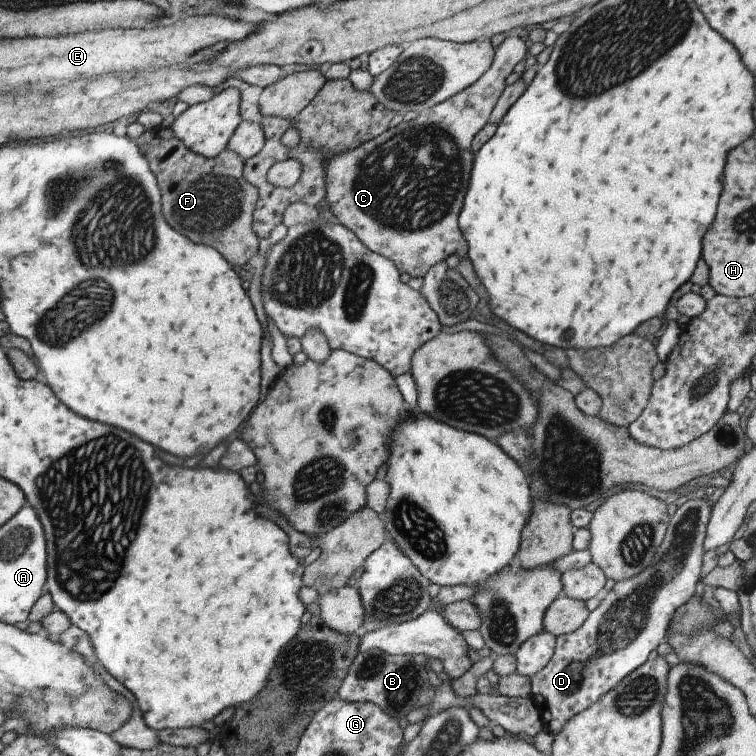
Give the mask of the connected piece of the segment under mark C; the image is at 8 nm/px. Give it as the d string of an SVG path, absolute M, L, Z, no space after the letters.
M506 37L495 51L490 68L466 89L420 113L414 120L402 121L370 142L325 162L325 198L338 222L349 228L366 248L391 260L401 273L422 278L434 265L445 262L452 254L460 254L462 260L468 258L468 246L458 228L458 214L470 180L470 160L475 156L471 144L489 122L492 109L506 88L506 77L528 54L529 43L524 42L524 37Z

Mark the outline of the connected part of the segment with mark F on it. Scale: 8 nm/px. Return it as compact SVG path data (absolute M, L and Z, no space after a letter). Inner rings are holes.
M158 125L149 131L145 131L142 135L138 136L138 138L133 139L133 141L138 145L138 148L141 150L141 153L146 157L146 160L149 162L150 170L154 173L154 176L157 178L157 183L161 192L161 200L162 200L162 214L164 214L164 218L166 218L166 222L172 226L172 228L176 228L178 232L182 232L186 238L190 238L190 240L194 240L194 242L202 242L202 244L207 244L212 248L215 248L231 265L236 264L236 266L242 266L247 262L256 262L256 253L258 251L259 240L256 236L256 233L253 229L253 212L256 208L256 203L259 197L258 189L250 184L243 177L243 158L233 150L228 148L224 149L220 154L217 154L215 157L204 157L199 154L194 154L184 143L181 142L177 136L174 136L173 130L171 127L163 127Z

